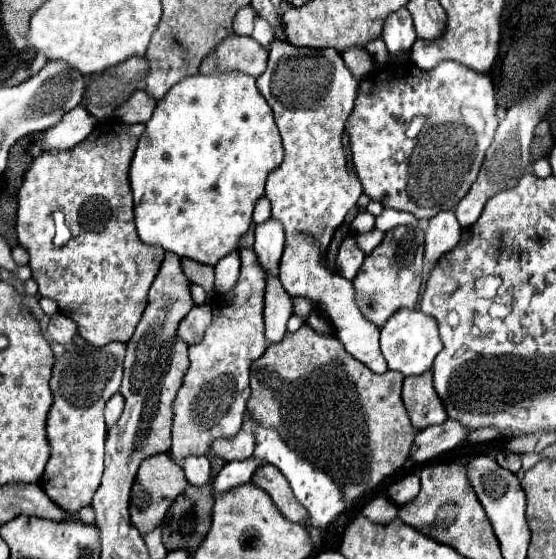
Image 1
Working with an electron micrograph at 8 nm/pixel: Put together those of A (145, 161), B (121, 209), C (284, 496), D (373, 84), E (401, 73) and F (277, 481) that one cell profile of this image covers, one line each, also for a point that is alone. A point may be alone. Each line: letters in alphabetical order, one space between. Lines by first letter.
A
B
C F
D E

